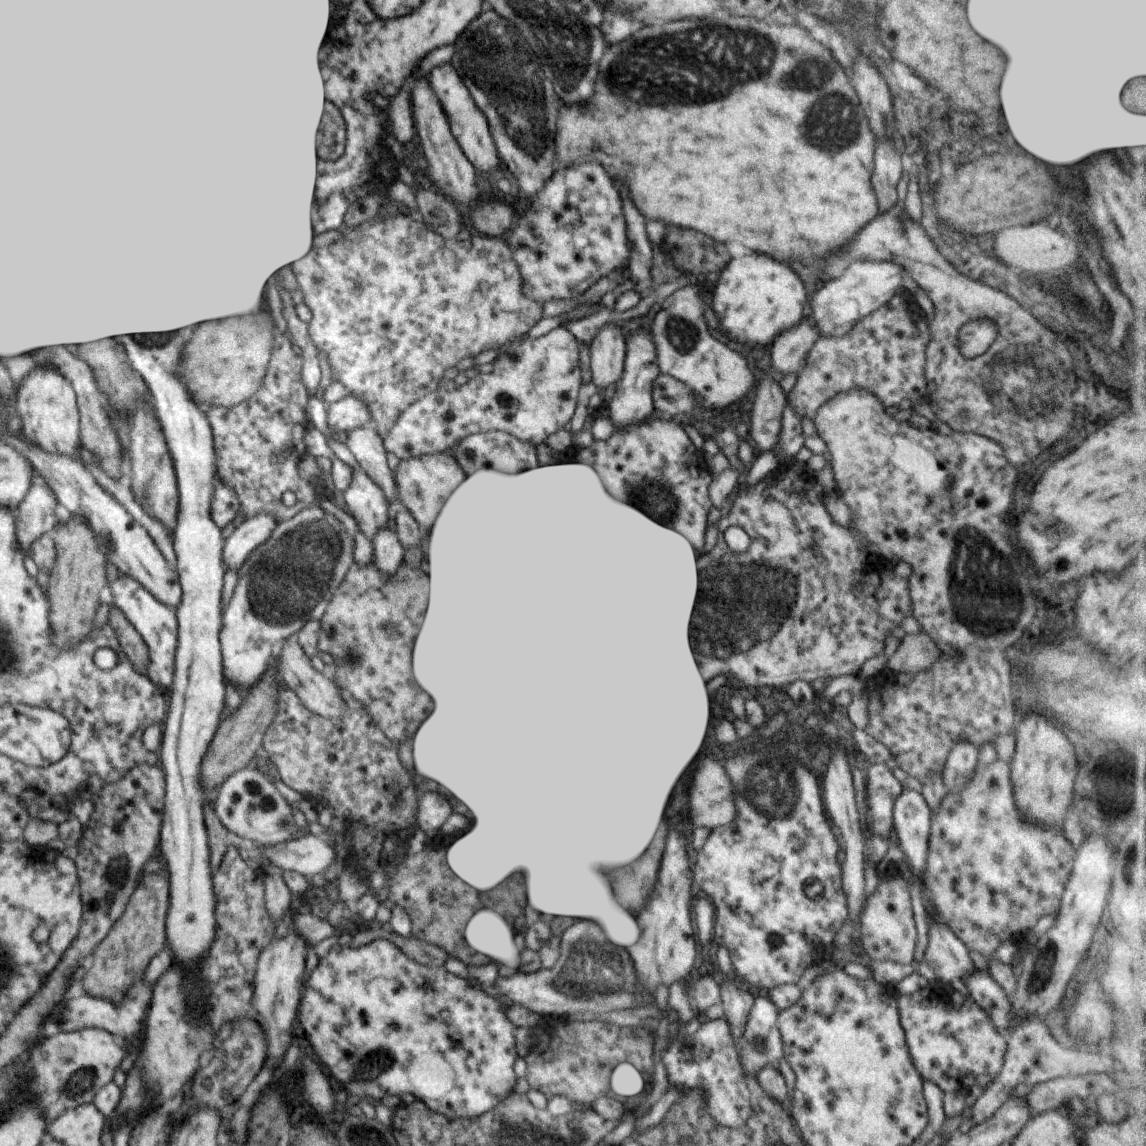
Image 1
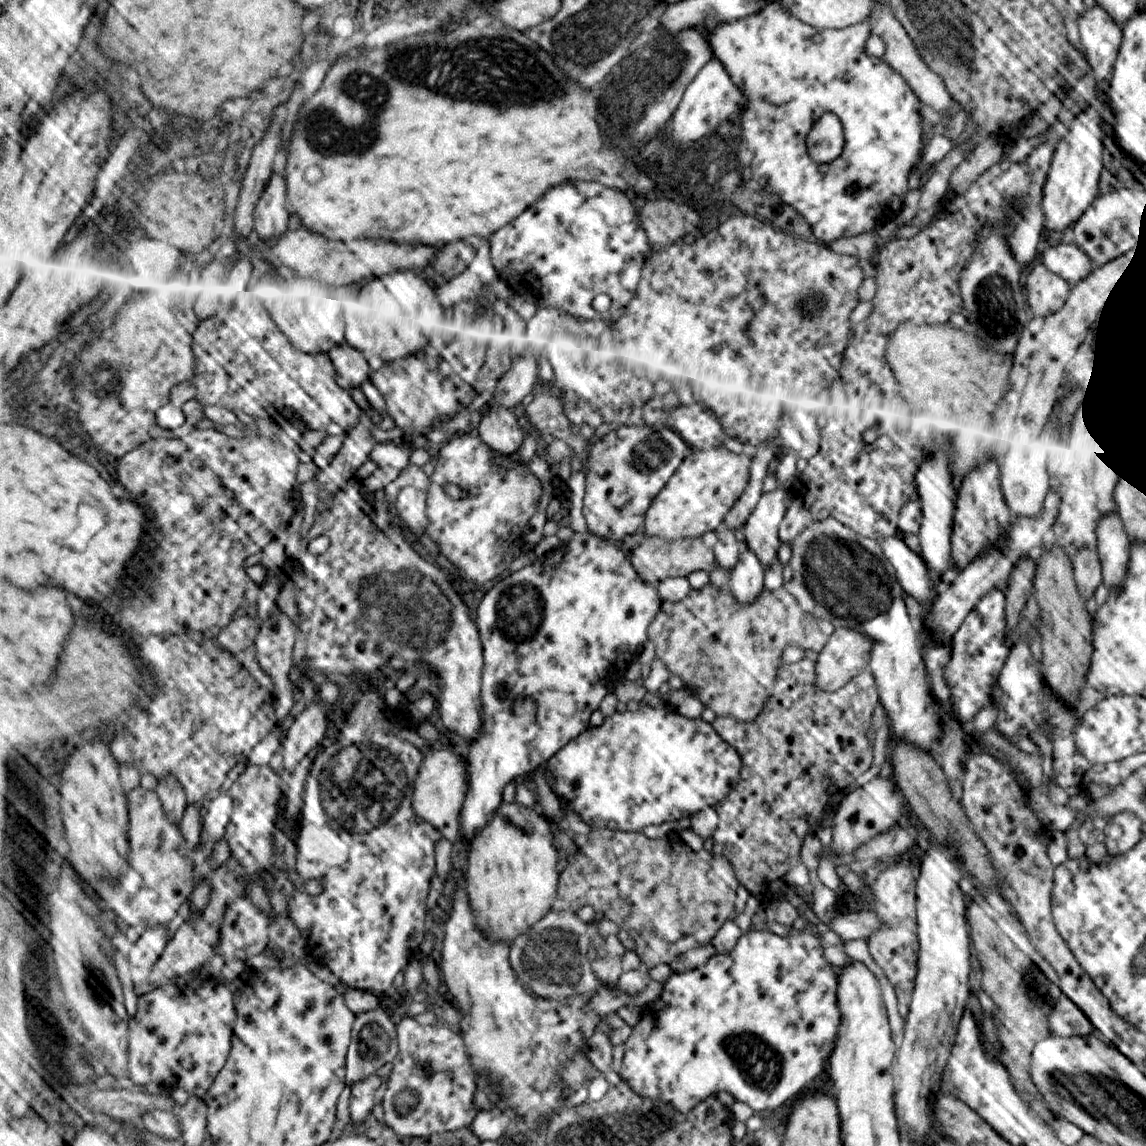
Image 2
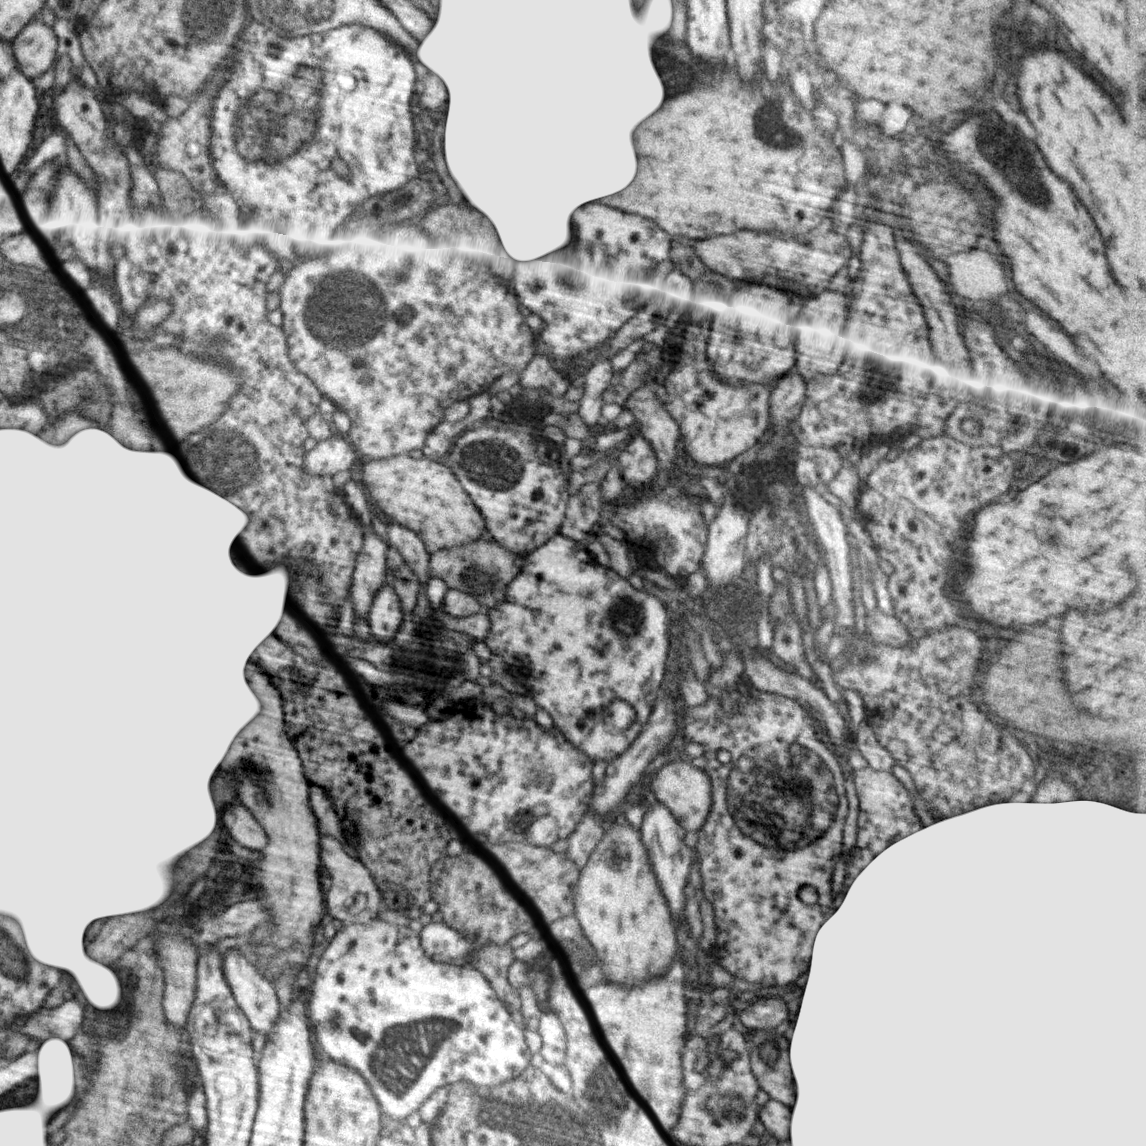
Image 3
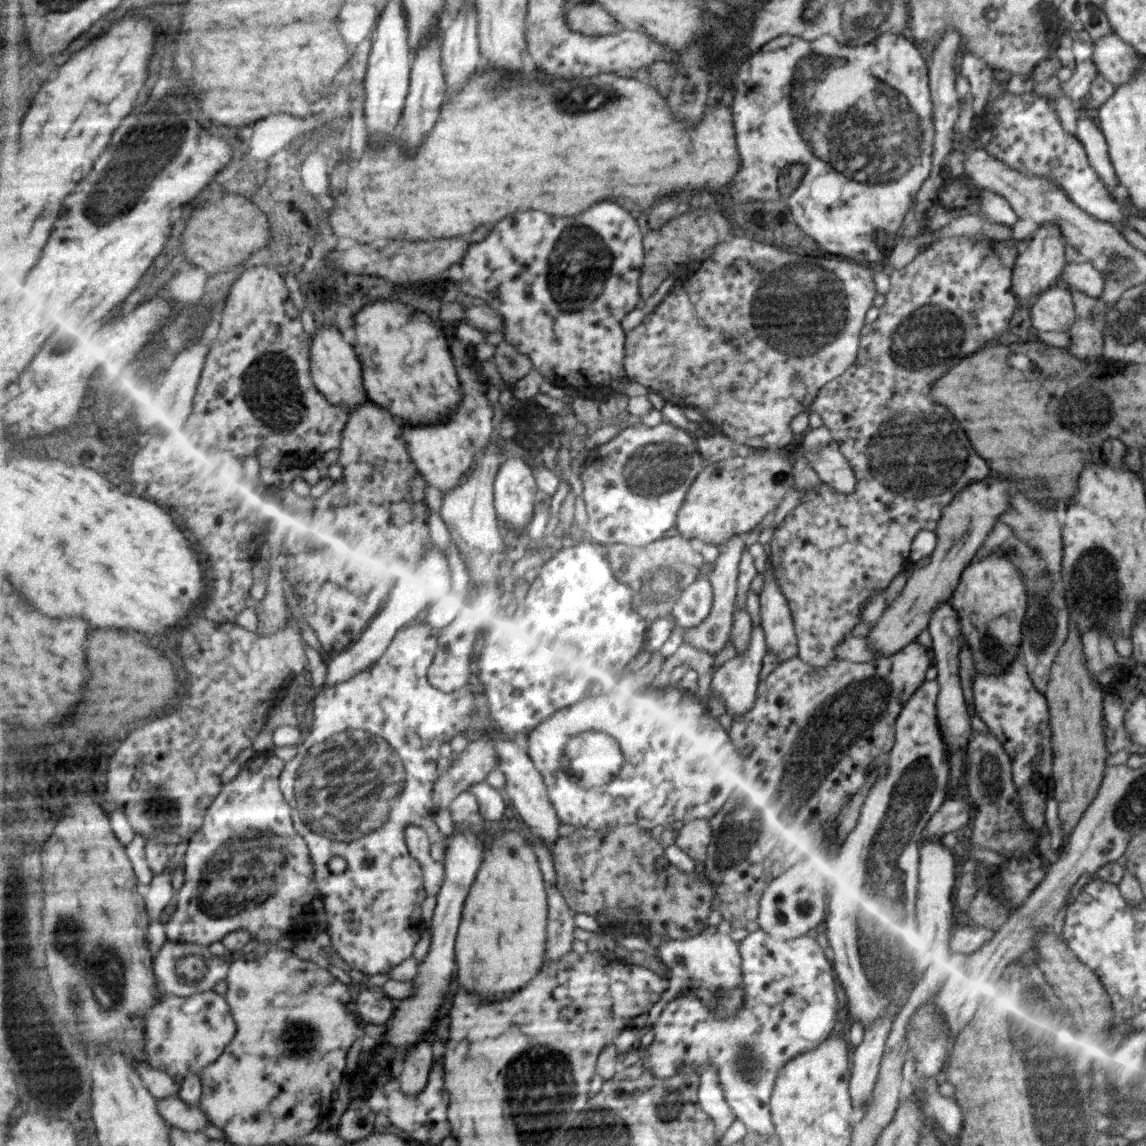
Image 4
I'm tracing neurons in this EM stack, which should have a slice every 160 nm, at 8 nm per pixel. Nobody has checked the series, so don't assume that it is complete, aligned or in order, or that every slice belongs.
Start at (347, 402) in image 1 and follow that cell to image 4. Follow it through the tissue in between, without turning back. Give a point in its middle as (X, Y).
(832, 470)

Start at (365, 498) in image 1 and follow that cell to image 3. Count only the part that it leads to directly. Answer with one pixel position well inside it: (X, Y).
(370, 575)

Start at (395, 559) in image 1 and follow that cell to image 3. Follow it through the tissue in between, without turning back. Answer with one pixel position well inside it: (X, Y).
(385, 617)

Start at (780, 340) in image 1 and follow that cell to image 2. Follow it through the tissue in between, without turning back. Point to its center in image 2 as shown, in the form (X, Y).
(351, 371)

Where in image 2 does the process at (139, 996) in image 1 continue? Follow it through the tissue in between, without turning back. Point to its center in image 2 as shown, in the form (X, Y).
(1067, 1020)

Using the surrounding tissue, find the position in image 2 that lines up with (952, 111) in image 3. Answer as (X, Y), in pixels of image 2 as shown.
(194, 112)

